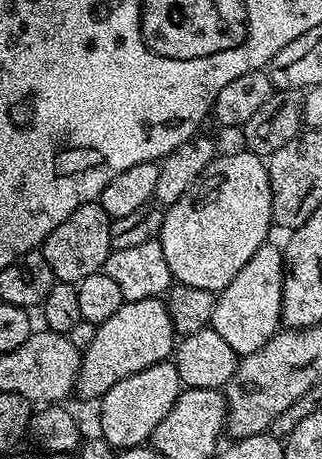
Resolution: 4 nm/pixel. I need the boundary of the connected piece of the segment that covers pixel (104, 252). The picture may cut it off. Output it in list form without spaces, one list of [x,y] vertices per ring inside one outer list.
[[[94,201],[79,205],[67,221],[55,225],[51,233],[42,241],[39,248],[43,257],[47,257],[47,265],[51,265],[54,280],[59,283],[76,285],[83,277],[91,277],[91,273],[102,270],[113,250],[111,245],[111,225],[113,220],[101,208],[100,202]]]

